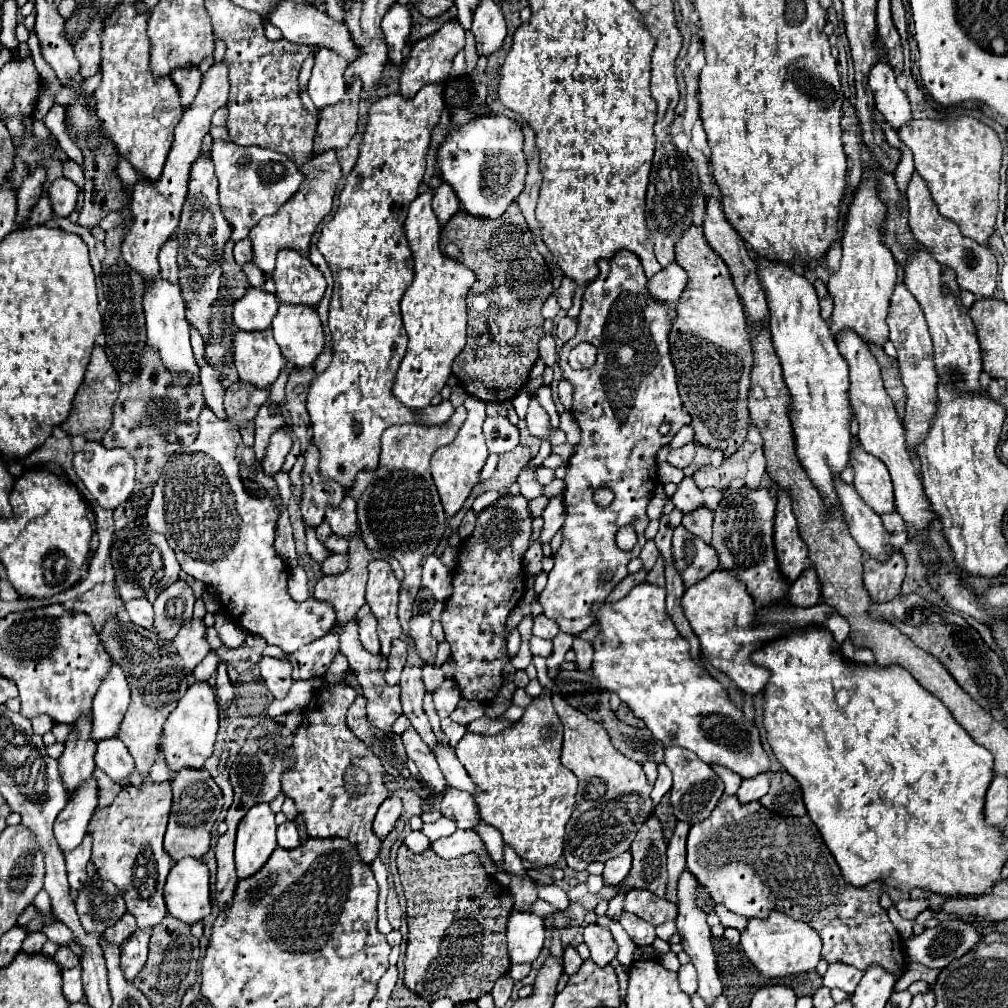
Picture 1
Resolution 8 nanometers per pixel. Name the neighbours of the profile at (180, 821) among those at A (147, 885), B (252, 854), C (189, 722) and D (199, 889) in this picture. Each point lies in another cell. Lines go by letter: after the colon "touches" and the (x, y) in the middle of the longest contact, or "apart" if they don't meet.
A: touches (167, 823)
B: apart
C: touches (188, 767)
D: touches (187, 857)

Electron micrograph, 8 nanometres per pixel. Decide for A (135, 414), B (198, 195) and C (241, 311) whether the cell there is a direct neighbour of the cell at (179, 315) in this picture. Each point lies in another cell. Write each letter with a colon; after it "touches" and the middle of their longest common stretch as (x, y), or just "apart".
A: touches (167, 369)
B: touches (184, 303)
C: apart

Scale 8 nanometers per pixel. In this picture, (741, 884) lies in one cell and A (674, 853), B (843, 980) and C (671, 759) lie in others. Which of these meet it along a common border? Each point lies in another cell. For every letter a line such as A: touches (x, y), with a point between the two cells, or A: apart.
A: touches (686, 846)
B: touches (847, 964)
C: touches (710, 812)

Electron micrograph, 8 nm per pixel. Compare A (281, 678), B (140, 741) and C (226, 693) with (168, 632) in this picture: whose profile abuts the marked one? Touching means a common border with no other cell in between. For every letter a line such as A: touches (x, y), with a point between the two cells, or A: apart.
A: apart
B: touches (159, 637)
C: apart

